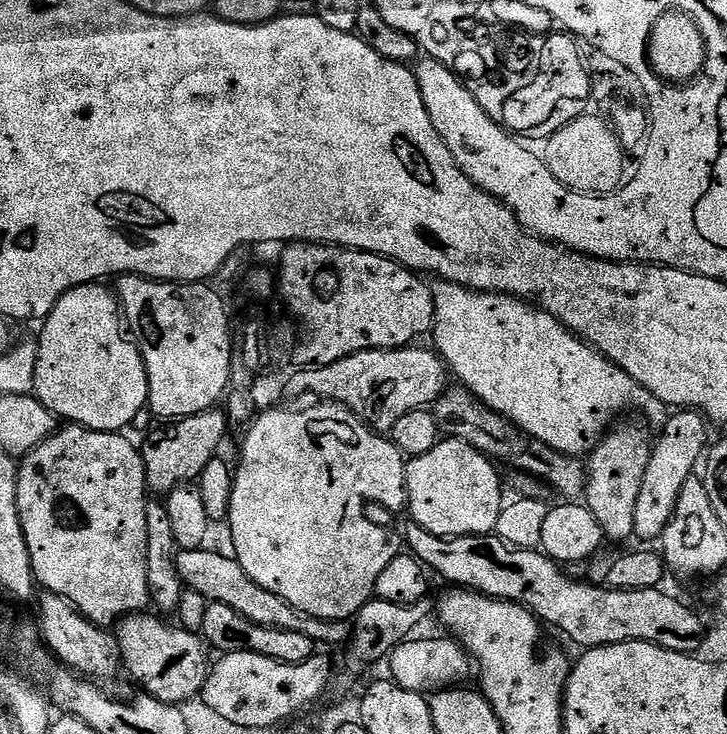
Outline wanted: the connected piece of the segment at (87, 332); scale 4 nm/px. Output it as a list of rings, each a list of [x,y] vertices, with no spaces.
[[[100,282],[83,284],[64,292],[62,298],[58,298],[54,310],[50,310],[50,314],[44,317],[44,329],[38,335],[36,345],[34,395],[42,402],[42,406],[46,406],[46,410],[69,425],[99,432],[120,432],[140,411],[145,411],[148,379],[139,347],[129,339],[122,327],[120,301],[111,287],[103,288],[104,286]]]

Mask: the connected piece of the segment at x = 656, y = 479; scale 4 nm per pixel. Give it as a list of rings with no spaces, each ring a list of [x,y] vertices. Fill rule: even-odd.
[[[676,410],[665,419],[659,429],[660,437],[655,437],[646,474],[642,474],[642,490],[638,490],[638,506],[634,510],[634,536],[637,541],[659,541],[666,526],[670,526],[670,518],[674,518],[674,510],[678,506],[678,494],[697,471],[696,459],[700,455],[701,459],[709,447],[708,427],[709,421],[695,410]]]

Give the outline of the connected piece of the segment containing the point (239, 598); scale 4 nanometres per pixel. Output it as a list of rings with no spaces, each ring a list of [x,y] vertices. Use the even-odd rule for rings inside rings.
[[[185,548],[176,555],[176,569],[189,591],[202,594],[209,603],[230,606],[236,613],[242,614],[258,626],[302,634],[317,645],[340,644],[343,640],[345,643],[349,639],[349,621],[319,620],[313,616],[307,616],[305,612],[290,606],[290,602],[278,598],[278,594],[270,594],[270,590],[262,590],[262,586],[258,586],[258,582],[254,582],[235,559],[210,553],[204,548]]]

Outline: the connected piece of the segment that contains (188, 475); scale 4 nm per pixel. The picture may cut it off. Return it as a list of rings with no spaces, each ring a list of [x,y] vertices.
[[[220,410],[199,412],[193,416],[184,416],[180,420],[164,422],[159,425],[142,443],[144,469],[149,489],[153,493],[167,494],[175,488],[182,488],[199,481],[206,466],[217,455],[224,435],[230,432],[228,419]]]

